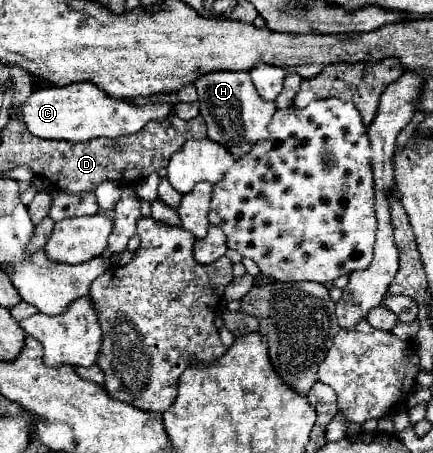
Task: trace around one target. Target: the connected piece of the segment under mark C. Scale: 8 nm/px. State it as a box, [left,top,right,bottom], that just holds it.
[20,83,172,141]

